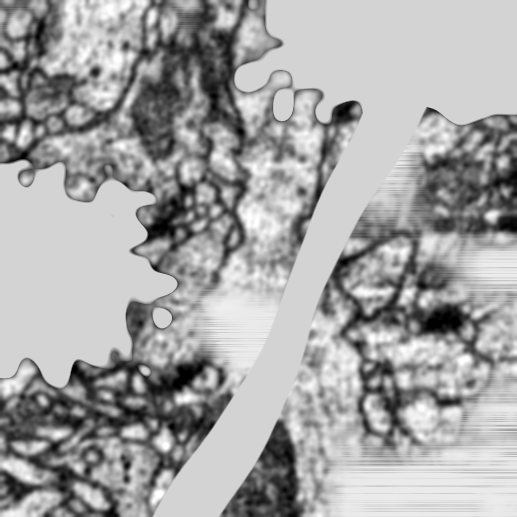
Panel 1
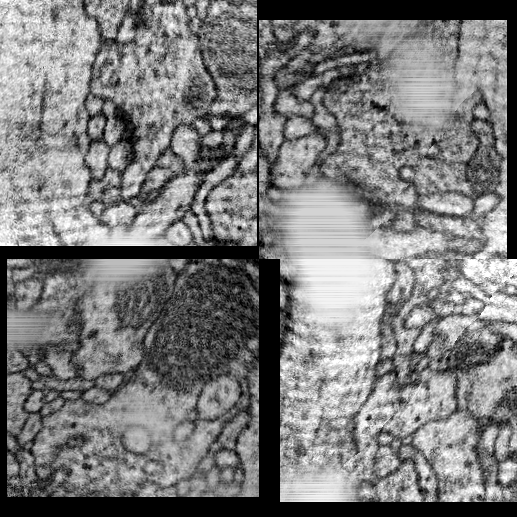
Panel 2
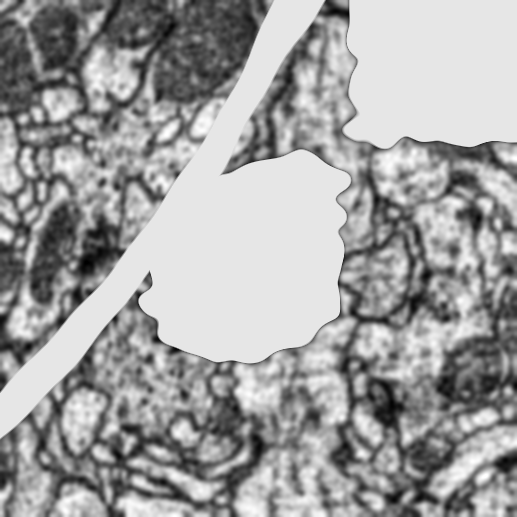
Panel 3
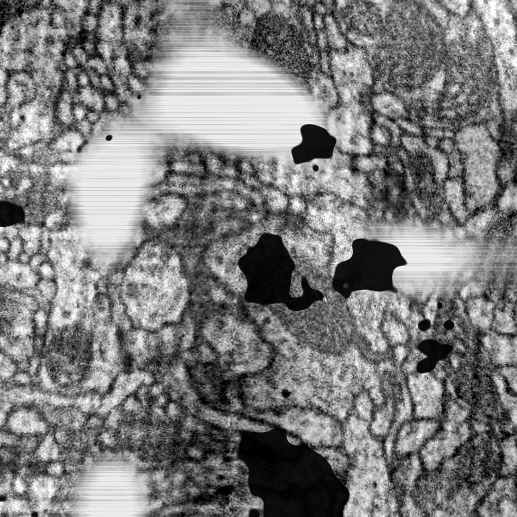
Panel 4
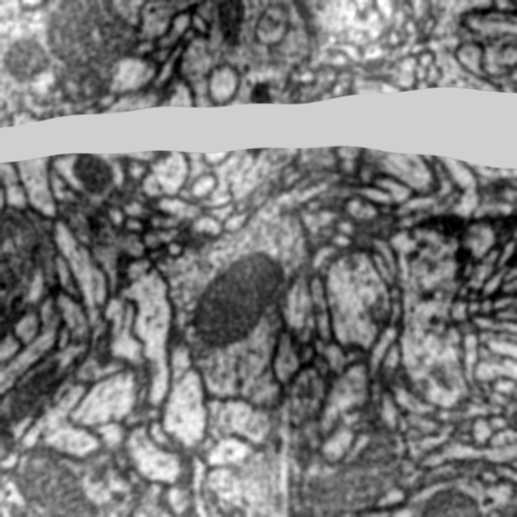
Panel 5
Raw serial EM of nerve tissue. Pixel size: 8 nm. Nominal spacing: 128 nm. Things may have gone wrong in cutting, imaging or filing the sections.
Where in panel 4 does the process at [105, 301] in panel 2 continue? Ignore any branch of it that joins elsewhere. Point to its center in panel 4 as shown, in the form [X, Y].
[347, 126]

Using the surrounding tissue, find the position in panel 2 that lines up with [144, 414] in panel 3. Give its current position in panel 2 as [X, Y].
[377, 181]

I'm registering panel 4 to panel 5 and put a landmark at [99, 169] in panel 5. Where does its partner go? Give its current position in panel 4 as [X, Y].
[407, 150]

